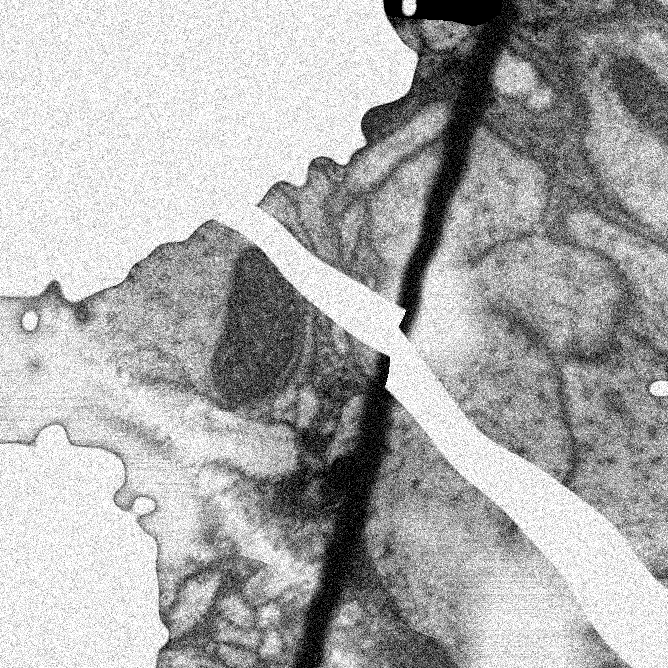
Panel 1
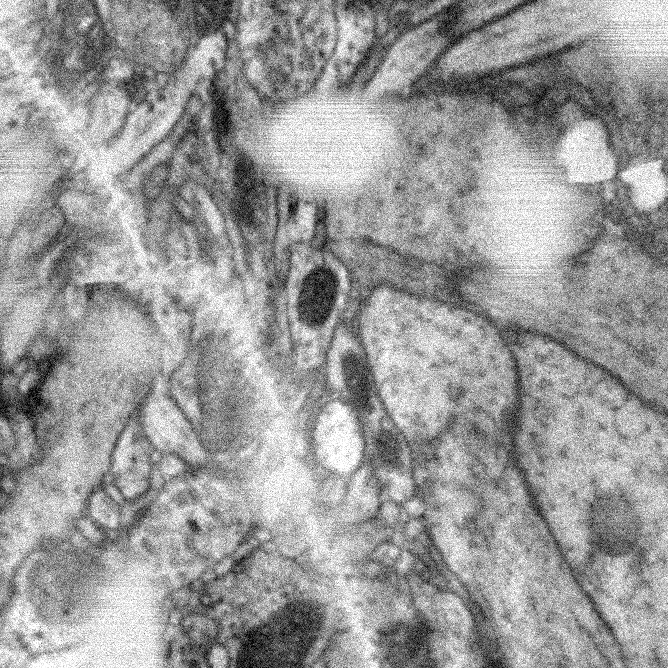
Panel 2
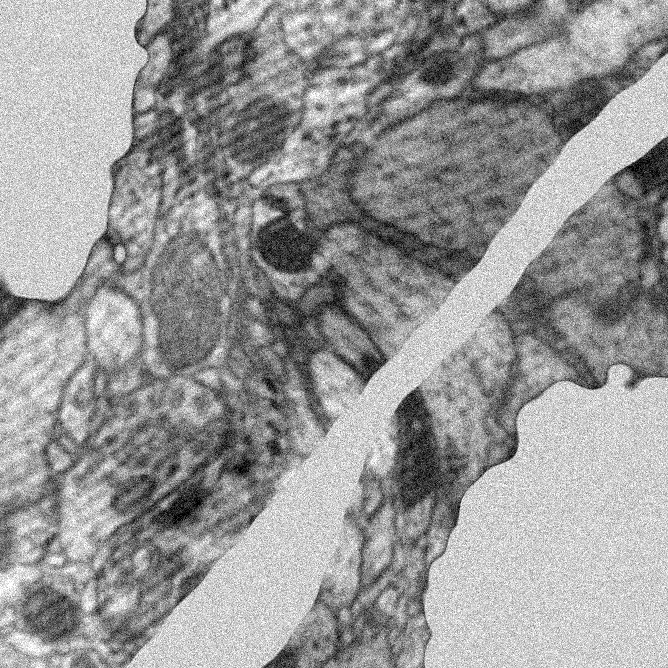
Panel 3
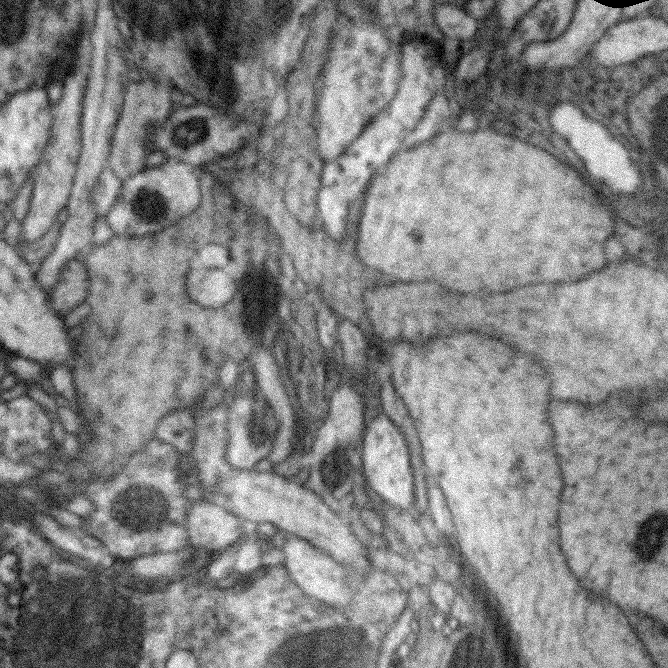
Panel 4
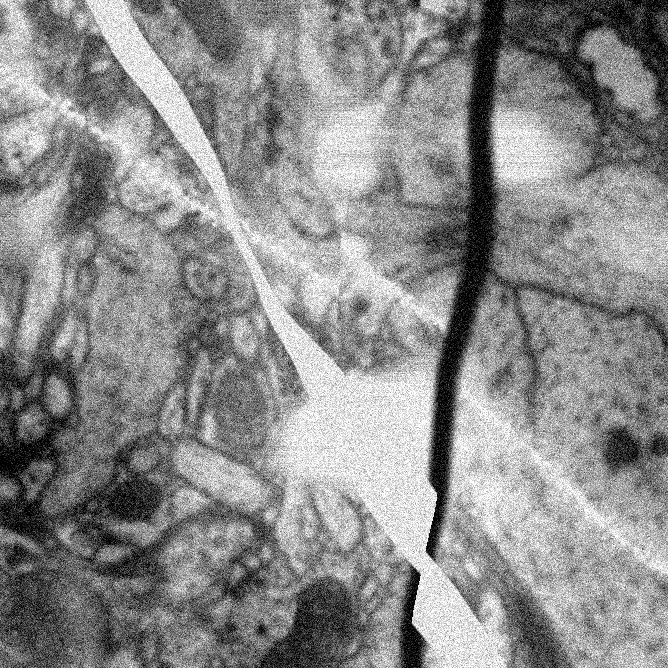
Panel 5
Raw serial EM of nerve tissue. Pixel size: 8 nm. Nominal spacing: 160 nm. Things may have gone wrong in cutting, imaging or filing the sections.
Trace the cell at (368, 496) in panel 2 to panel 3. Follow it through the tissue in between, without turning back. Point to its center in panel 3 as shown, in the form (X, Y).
(379, 536)

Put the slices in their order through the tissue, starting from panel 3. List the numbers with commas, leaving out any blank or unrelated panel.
3, 2, 5, 4, 1

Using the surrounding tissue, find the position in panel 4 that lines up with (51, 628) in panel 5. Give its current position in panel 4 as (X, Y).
(81, 645)

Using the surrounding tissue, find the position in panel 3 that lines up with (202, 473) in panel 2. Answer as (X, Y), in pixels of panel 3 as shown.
(173, 390)

